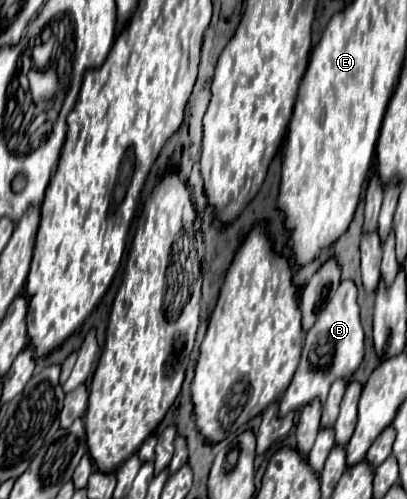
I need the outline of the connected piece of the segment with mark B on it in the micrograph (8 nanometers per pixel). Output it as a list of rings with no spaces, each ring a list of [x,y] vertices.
[[[342,281],[336,295],[330,299],[330,303],[324,307],[324,311],[312,325],[312,329],[306,333],[300,365],[280,399],[280,415],[286,415],[288,411],[300,411],[306,403],[310,403],[316,397],[324,403],[332,381],[338,377],[348,381],[352,373],[358,369],[362,357],[364,331],[360,325],[360,309],[356,303],[356,285],[352,281]]]

